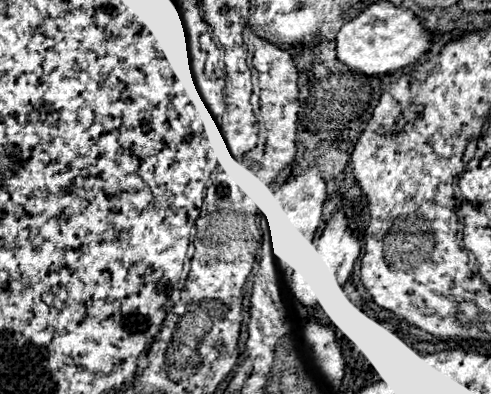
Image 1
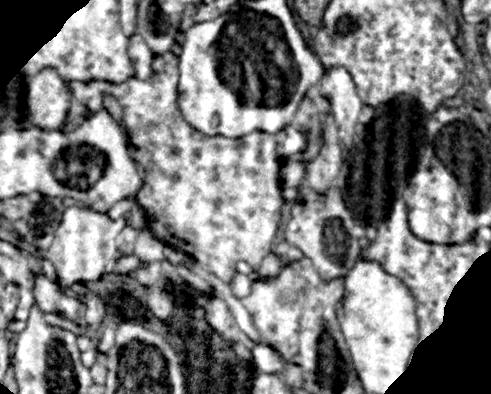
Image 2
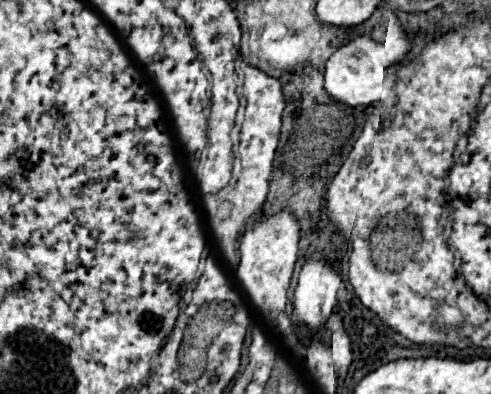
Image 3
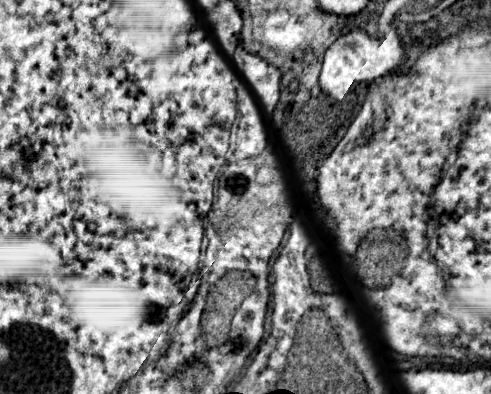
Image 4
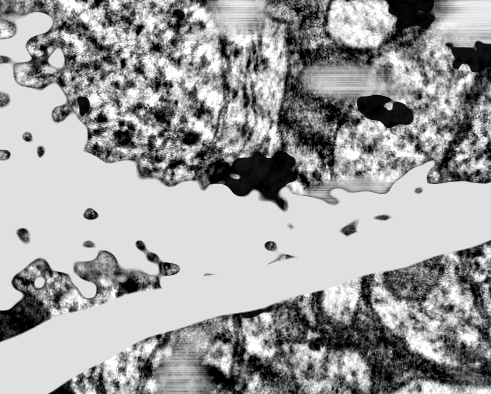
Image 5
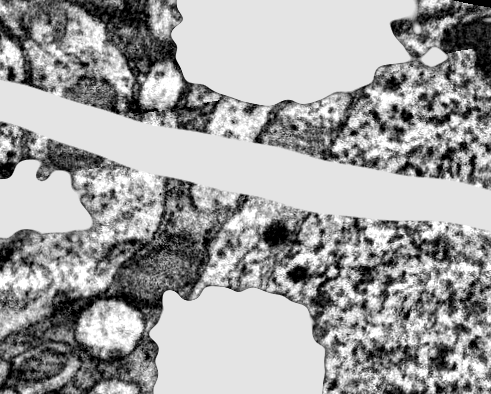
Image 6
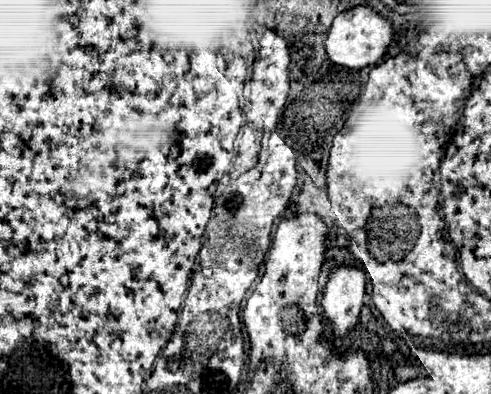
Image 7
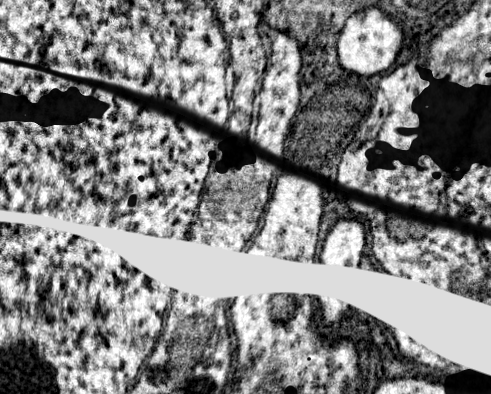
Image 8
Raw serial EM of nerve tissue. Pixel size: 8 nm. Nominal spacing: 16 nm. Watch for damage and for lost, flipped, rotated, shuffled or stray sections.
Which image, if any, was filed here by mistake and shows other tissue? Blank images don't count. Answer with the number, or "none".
2

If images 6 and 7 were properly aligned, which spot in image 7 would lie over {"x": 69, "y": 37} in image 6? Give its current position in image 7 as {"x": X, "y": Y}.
{"x": 424, "y": 301}

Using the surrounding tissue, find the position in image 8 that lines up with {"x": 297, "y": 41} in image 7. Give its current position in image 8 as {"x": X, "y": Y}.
{"x": 309, "y": 43}

